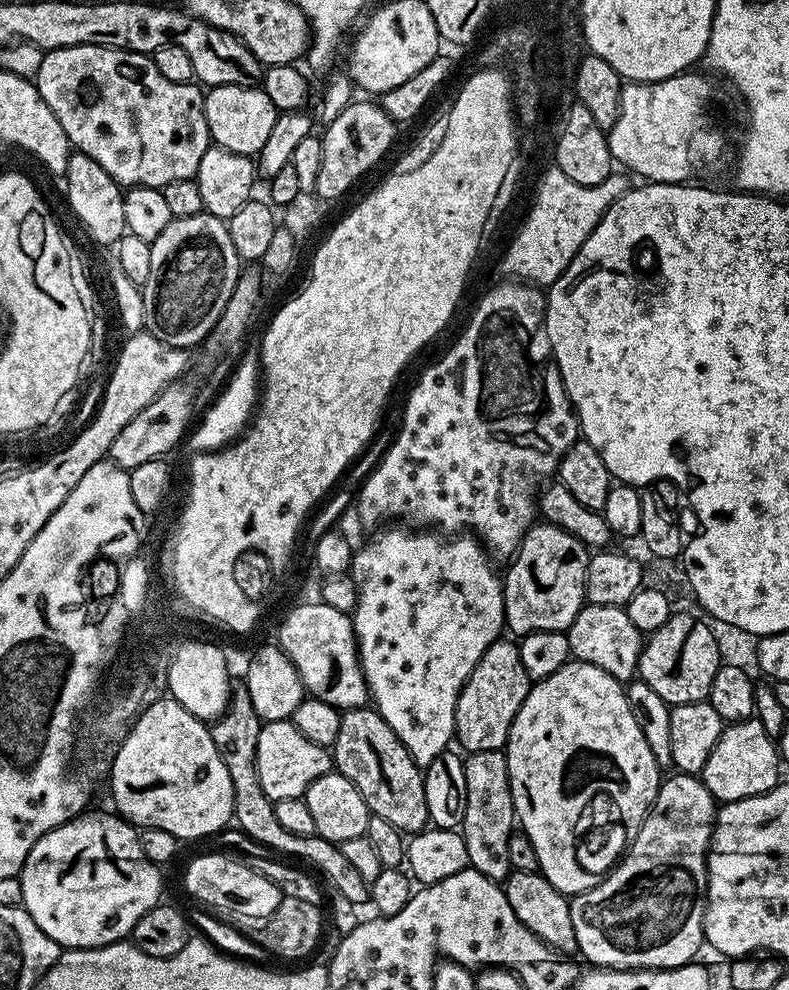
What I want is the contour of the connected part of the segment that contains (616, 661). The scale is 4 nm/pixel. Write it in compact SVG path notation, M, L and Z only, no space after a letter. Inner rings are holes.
M588 604L581 608L567 633L568 651L575 659L586 662L590 666L598 666L606 670L606 674L621 682L631 681L637 675L642 634L634 626L634 622L630 622L624 608Z

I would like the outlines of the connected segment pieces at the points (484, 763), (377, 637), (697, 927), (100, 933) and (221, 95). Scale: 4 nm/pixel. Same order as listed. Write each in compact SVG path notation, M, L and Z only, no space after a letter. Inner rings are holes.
M503 751L473 752L464 760L464 773L466 774L466 810L462 835L466 842L468 863L489 880L503 881L510 872L508 843L516 820L508 777L508 757Z
M396 528L393 532L382 533L373 544L365 543L363 545L365 548L361 552L359 549L353 555L350 565L351 575L356 575L357 581L355 580L355 583L358 585L358 595L354 600L356 613L353 611L350 619L352 632L356 636L356 646L364 669L364 676L368 679L371 703L379 712L380 717L388 723L390 730L402 742L404 749L412 756L412 761L421 766L434 762L434 758L441 756L453 743L456 728L454 710L456 709L456 699L460 693L460 687L468 680L468 675L472 673L482 654L501 635L502 629L505 627L504 589L498 576L492 573L491 566L484 561L485 553L482 551L481 545L472 538L452 538L449 540L452 540L449 544L439 544L438 541L431 540L428 536L415 536L412 532L403 532L402 529Z
M672 774L672 777L665 779L661 783L656 799L652 802L652 807L648 809L647 816L640 824L638 834L629 843L622 859L613 867L607 876L603 877L590 890L580 892L571 897L570 900L570 922L574 922L574 938L579 955L584 955L590 963L596 964L600 970L659 970L661 968L677 968L683 964L691 964L697 959L696 951L700 944L705 943L704 939L704 916L702 913L702 896L696 892L696 879L703 877L706 872L706 864L702 857L706 852L706 837L710 832L710 821L714 816L714 801L710 793L704 789L699 779L692 774Z
M111 811L91 812L47 832L30 850L19 874L24 911L64 950L101 948L131 937L136 923L162 900L161 869L142 854L140 832Z
M218 84L207 89L204 113L208 123L208 135L219 147L234 150L243 156L255 157L266 146L270 130L274 130L278 110L274 102L260 86L242 84Z

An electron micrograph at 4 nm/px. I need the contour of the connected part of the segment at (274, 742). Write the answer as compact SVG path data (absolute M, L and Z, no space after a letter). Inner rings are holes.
M291 719L270 720L261 727L258 734L256 769L258 782L269 800L275 802L286 798L301 798L313 782L333 771L333 768L331 751L310 742L293 726Z

